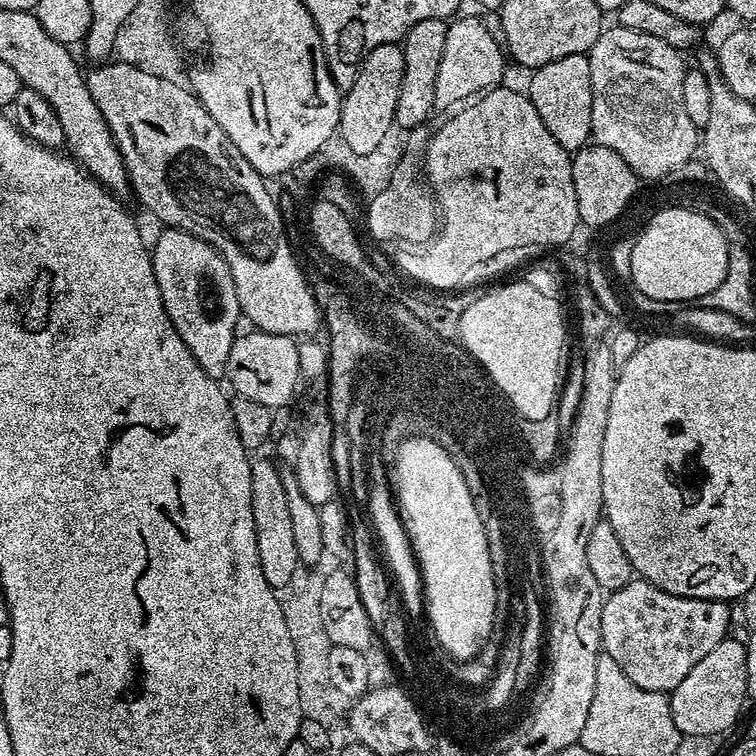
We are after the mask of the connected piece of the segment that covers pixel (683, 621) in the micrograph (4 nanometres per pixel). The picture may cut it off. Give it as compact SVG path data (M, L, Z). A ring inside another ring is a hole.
M634 578L617 592L607 593L602 606L602 648L618 666L622 666L622 674L634 682L642 690L670 694L718 646L718 642L729 639L728 627L732 624L732 612L723 600L703 600L702 598L686 598L675 596L650 581Z

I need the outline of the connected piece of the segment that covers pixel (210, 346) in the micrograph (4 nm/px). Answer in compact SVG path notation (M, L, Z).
M165 227L163 231L156 245L151 245L150 255L166 314L174 330L178 330L178 338L182 338L190 354L194 354L194 362L198 362L208 376L227 377L230 346L237 338L235 323L242 315L230 266L226 266L220 252L200 238L178 228Z

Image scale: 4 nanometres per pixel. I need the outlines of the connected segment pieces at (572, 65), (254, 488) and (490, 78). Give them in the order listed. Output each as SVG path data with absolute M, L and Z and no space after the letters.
M583 52L558 58L558 62L548 62L546 66L531 73L526 87L529 102L538 110L538 118L546 125L546 130L554 134L554 142L569 154L575 154L588 147L592 140L592 82L590 62Z
M252 460L250 494L254 510L254 534L258 538L258 562L262 562L262 578L266 578L274 589L286 586L294 570L301 564L281 473L281 469L276 469L268 460Z
M479 15L463 16L453 19L446 30L446 47L442 50L442 63L438 66L438 83L434 86L436 108L440 110L455 109L503 81L500 79L504 76L505 49L494 42Z

